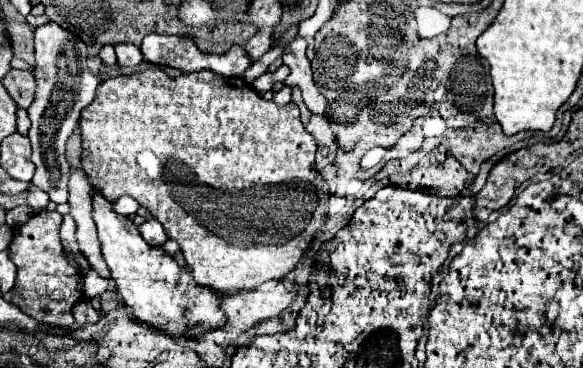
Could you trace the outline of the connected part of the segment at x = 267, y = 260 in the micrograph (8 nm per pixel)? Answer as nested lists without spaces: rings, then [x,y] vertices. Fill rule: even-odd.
[[[142,70],[134,72],[132,76],[118,76],[118,78],[108,78],[98,84],[96,88],[96,98],[92,104],[88,104],[82,110],[80,116],[80,130],[82,130],[82,170],[88,174],[90,184],[100,190],[100,194],[108,200],[114,202],[122,194],[134,196],[140,206],[148,208],[154,218],[160,220],[164,230],[172,240],[176,240],[184,252],[186,264],[194,276],[194,280],[200,286],[208,286],[214,290],[220,290],[222,294],[236,294],[242,290],[254,290],[260,284],[268,280],[284,280],[290,270],[296,268],[304,252],[312,246],[314,234],[320,230],[328,208],[326,200],[330,196],[326,180],[316,172],[314,168],[314,156],[318,150],[318,144],[314,136],[310,136],[300,122],[300,112],[294,102],[286,106],[278,106],[276,102],[264,100],[252,86],[244,82],[244,78],[226,78],[210,70],[200,70],[192,74],[182,74],[178,78],[170,78],[164,70]]]

